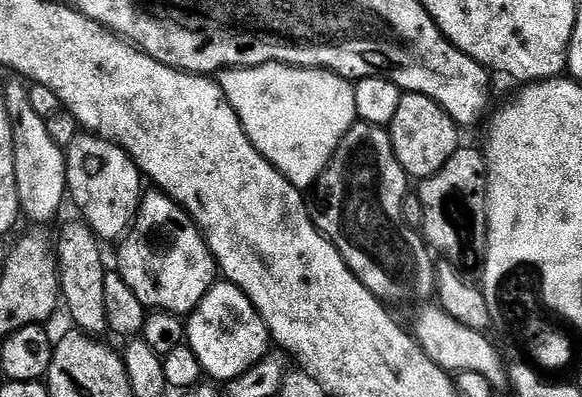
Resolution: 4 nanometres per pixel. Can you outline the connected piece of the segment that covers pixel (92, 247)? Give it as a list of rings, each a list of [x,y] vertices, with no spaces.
[[[75,219],[57,236],[54,241],[56,250],[56,266],[60,269],[60,295],[63,308],[68,308],[72,321],[77,330],[89,335],[104,335],[109,332],[106,323],[106,302],[102,283],[106,266],[104,257],[100,254],[101,242],[90,226],[84,224],[83,220]]]

